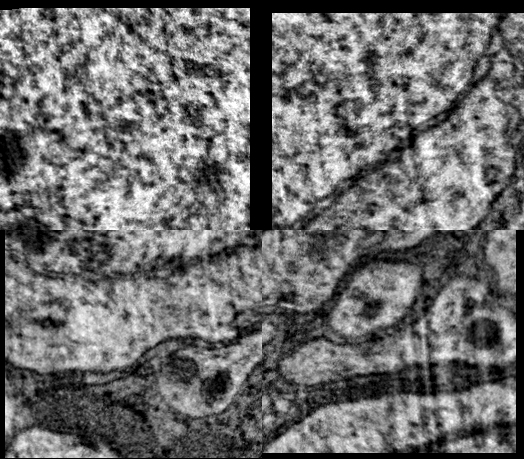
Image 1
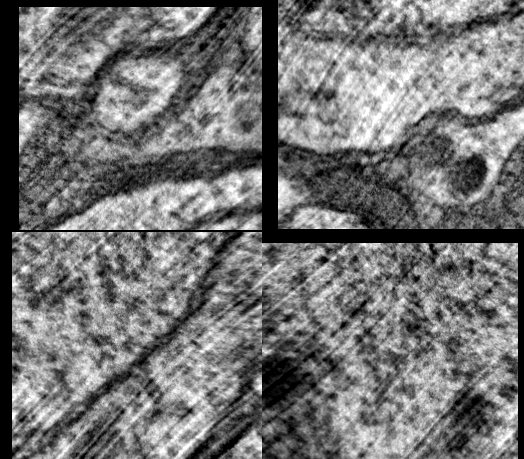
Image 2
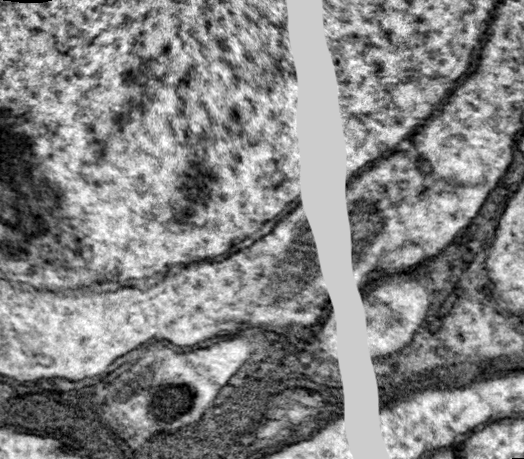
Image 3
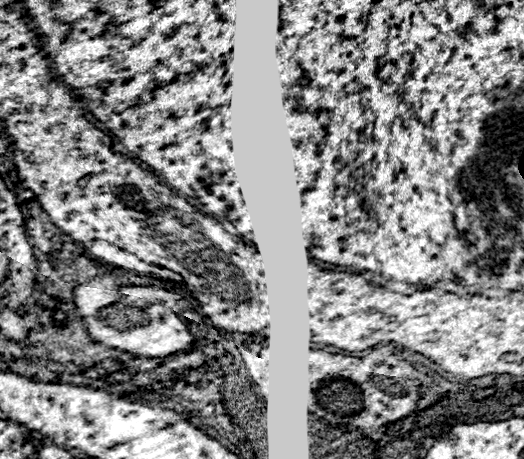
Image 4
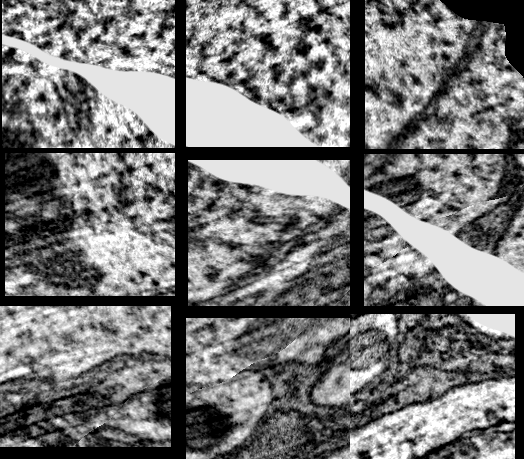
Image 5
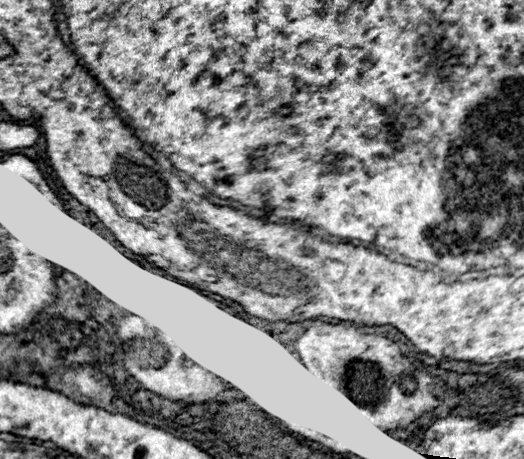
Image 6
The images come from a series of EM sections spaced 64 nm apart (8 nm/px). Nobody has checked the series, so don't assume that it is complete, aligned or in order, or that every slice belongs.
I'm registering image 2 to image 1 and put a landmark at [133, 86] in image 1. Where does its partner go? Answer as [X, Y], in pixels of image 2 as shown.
[404, 323]

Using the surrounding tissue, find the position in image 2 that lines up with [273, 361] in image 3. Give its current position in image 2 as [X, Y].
[54, 134]

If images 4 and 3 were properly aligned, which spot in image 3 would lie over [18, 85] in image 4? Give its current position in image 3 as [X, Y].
[507, 76]

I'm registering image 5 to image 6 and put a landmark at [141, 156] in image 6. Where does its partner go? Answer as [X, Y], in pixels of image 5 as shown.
[386, 171]

